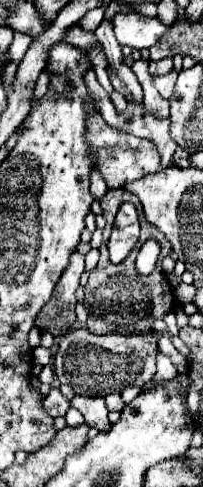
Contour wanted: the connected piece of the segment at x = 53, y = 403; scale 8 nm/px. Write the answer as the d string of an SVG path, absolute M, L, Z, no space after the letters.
M52 388L50 394L44 398L44 408L48 410L48 414L52 418L56 418L56 416L64 416L68 412L70 402L62 396L62 392L58 388Z

